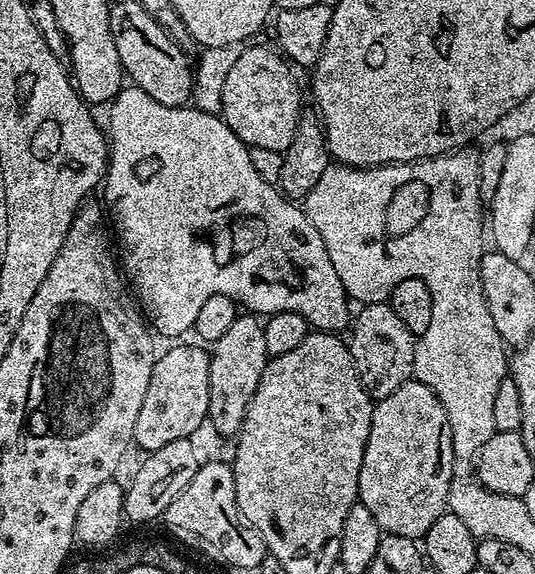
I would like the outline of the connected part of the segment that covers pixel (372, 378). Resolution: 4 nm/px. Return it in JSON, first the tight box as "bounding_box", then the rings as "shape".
{"bounding_box":[349,302,417,401],"shape":[[[390,302],[369,303],[358,310],[349,327],[351,360],[361,385],[372,400],[378,401],[389,397],[393,389],[401,389],[401,385],[414,376],[417,339],[409,329],[405,329],[401,317],[393,313]]]}

